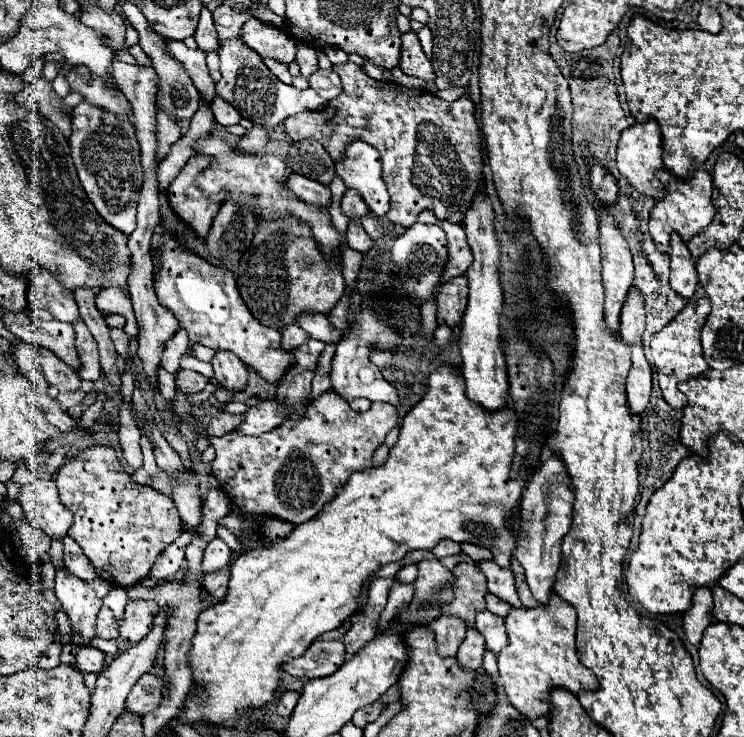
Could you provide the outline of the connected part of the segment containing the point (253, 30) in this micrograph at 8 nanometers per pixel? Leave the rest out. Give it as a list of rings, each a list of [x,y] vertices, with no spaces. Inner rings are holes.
[[[250,18],[240,30],[242,42],[256,50],[262,58],[274,58],[278,62],[292,62],[296,56],[296,44],[282,30]]]

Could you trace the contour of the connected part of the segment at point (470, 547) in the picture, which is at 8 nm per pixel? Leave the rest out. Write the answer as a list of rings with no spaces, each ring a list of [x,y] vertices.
[[[462,544],[462,552],[468,554],[474,562],[480,562],[480,560],[490,560],[492,558],[492,552],[488,548],[482,548],[482,546],[474,546],[474,544]]]

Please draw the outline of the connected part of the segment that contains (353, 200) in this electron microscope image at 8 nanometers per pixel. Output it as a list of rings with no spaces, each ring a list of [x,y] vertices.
[[[346,190],[344,198],[342,198],[342,212],[348,216],[348,220],[360,222],[362,216],[368,214],[368,208],[366,208],[366,202],[362,200],[362,196],[358,196],[358,192]]]

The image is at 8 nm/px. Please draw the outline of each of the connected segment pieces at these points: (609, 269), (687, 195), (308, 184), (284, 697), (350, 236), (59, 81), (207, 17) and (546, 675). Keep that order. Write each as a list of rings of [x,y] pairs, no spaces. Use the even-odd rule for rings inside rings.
[[[602,214],[600,218],[600,248],[602,248],[602,284],[606,292],[604,320],[610,332],[618,332],[622,304],[634,280],[634,266],[628,244],[620,236],[614,220],[608,214]]]
[[[658,170],[656,172],[656,178],[664,184],[666,188],[666,198],[664,200],[658,200],[650,212],[650,234],[656,242],[656,248],[660,252],[666,252],[668,250],[668,238],[670,238],[670,232],[678,232],[680,238],[684,242],[688,242],[696,232],[700,232],[702,228],[706,228],[716,210],[712,206],[712,176],[704,170],[696,170],[696,174],[690,178],[690,182],[686,180],[680,180],[676,178],[672,172],[668,170]]]
[[[290,174],[286,180],[286,188],[306,204],[314,204],[314,206],[328,206],[330,204],[330,188],[320,182],[310,180],[306,176]]]
[[[284,690],[280,694],[280,698],[278,698],[278,706],[276,706],[278,714],[280,716],[290,716],[294,706],[296,706],[296,702],[298,702],[298,698],[300,698],[300,694],[296,690]]]
[[[350,222],[348,224],[348,232],[346,232],[346,242],[352,250],[358,250],[362,254],[366,254],[370,248],[372,248],[372,240],[370,236],[366,234],[366,230],[360,226],[360,224],[354,224]]]
[[[59,73],[53,80],[52,86],[54,88],[54,92],[56,92],[56,94],[58,94],[61,98],[65,98],[70,92],[69,84],[65,76],[61,73]]]
[[[204,6],[202,12],[200,12],[200,20],[198,20],[198,28],[196,28],[196,34],[194,34],[196,42],[198,42],[198,48],[204,50],[204,52],[210,52],[210,50],[218,50],[218,34],[214,30],[214,22],[212,22],[212,12]]]
[[[554,592],[550,594],[548,604],[538,604],[536,608],[510,608],[506,630],[510,642],[498,652],[500,682],[512,706],[526,718],[534,720],[538,716],[548,716],[548,690],[554,686],[566,688],[574,694],[584,688],[598,688],[598,680],[576,656],[576,610]]]

